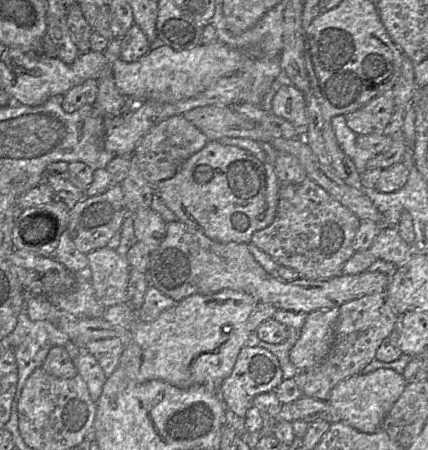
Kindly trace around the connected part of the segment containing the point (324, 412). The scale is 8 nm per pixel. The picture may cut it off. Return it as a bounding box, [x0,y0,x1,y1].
[277,396,339,424]

